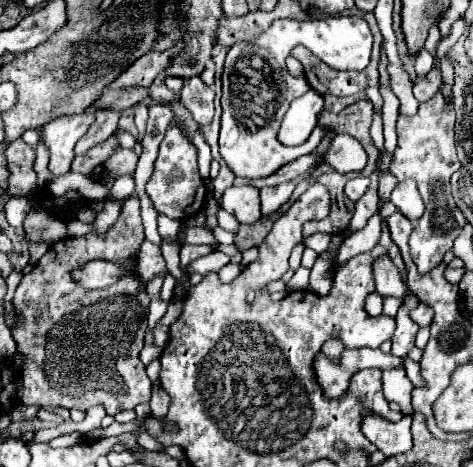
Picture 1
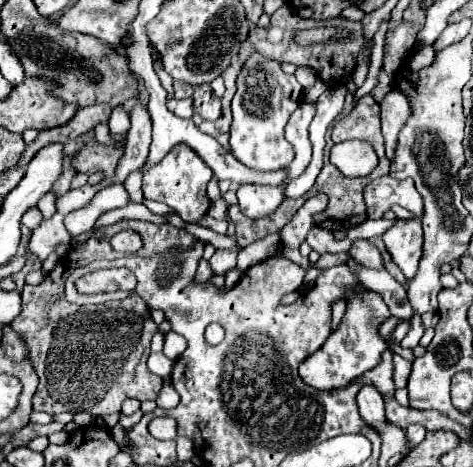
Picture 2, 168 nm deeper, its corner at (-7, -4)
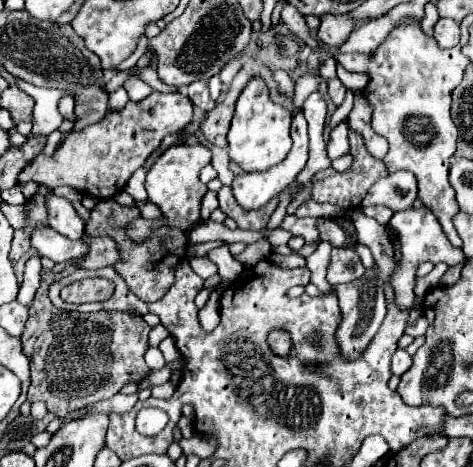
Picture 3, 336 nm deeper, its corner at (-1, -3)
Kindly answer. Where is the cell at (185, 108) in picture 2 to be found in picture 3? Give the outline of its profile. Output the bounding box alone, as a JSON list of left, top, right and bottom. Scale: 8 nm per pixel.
[19,92,193,198]

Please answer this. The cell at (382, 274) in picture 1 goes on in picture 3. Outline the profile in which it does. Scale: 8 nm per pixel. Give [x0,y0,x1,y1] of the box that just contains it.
[317,216,347,248]

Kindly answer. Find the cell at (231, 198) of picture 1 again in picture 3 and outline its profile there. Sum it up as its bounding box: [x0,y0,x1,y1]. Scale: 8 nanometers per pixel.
[231,112,309,210]

